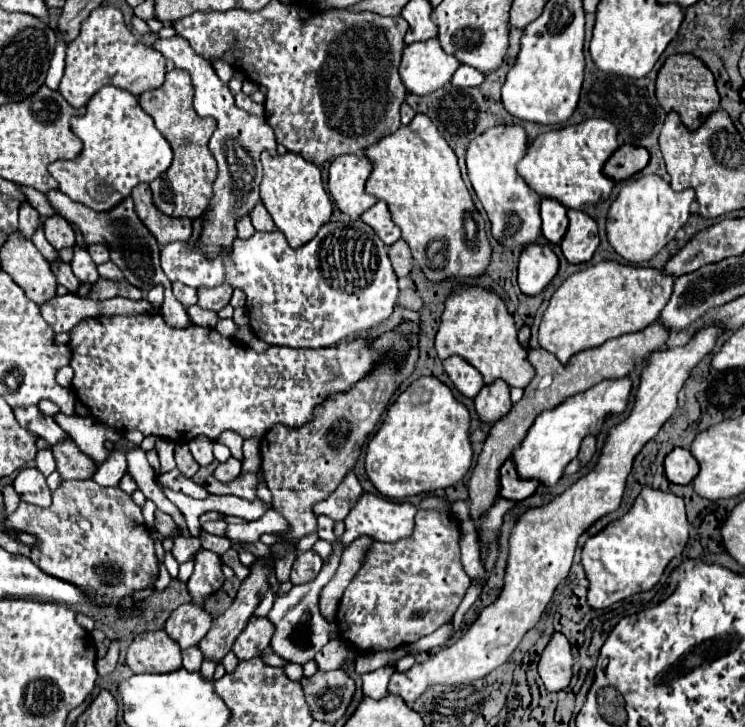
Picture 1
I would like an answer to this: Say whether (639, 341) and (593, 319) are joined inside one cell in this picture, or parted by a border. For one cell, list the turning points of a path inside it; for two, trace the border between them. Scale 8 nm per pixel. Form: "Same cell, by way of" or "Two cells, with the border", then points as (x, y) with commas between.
Two cells, with the border (574, 354), (589, 350), (590, 348), (600, 347), (608, 340), (619, 338), (624, 334), (640, 332), (640, 330), (651, 326), (652, 322), (658, 320)

